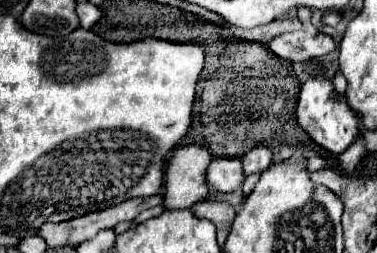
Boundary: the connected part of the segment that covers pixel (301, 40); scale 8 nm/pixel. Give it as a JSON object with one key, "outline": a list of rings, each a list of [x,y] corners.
{"outline":[[[302,26],[300,30],[278,34],[268,44],[268,48],[278,54],[278,58],[288,62],[314,60],[334,52],[336,47],[336,42],[328,34],[316,30],[314,26]]]}

